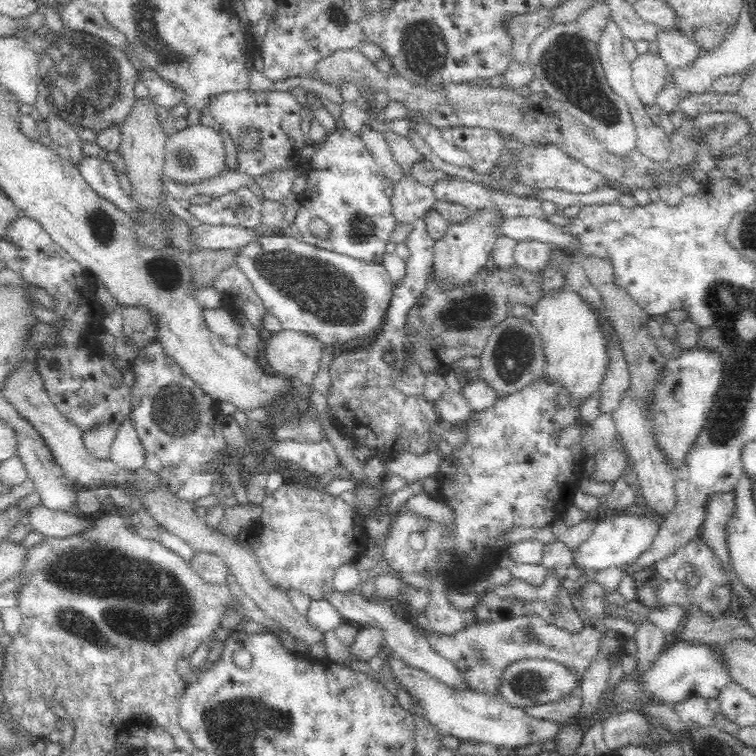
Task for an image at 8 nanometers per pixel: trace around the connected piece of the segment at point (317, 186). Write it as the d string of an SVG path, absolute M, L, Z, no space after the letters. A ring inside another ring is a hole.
M341 123L335 130L326 131L322 140L312 145L314 152L310 160L300 165L307 184L304 191L298 195L301 208L288 233L302 242L311 243L329 252L344 254L368 263L382 263L386 245L398 223L392 198L384 193L382 182L385 176L382 170L370 151L364 147L359 135ZM317 215L332 224L328 240L316 240L307 230L309 218Z

